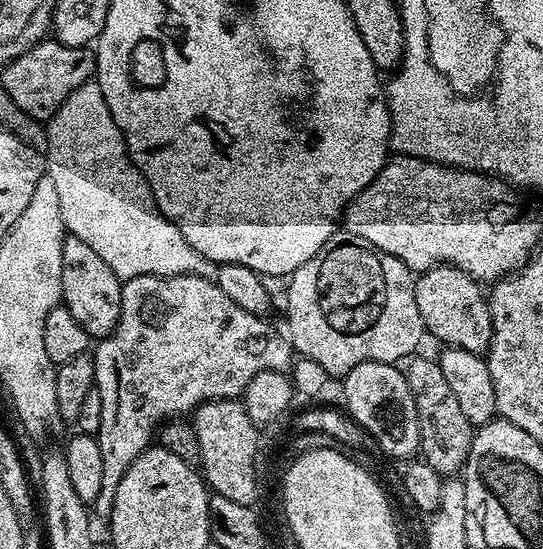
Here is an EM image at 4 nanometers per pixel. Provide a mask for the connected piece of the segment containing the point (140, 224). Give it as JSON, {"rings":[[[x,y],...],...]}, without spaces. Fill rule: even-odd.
{"rings":[[[90,80],[84,82],[79,88],[75,88],[75,92],[71,92],[71,96],[67,96],[67,100],[63,100],[60,108],[55,111],[52,118],[48,119],[47,176],[51,180],[51,184],[55,184],[55,189],[59,196],[59,212],[63,212],[63,224],[65,225],[66,231],[72,237],[83,240],[83,244],[90,246],[103,259],[103,264],[107,264],[107,268],[111,268],[111,272],[115,272],[117,278],[122,280],[134,278],[135,276],[170,278],[171,276],[195,276],[197,274],[203,280],[216,282],[219,276],[218,263],[207,260],[207,256],[199,256],[199,252],[195,252],[195,248],[191,248],[191,244],[187,244],[183,232],[179,232],[179,228],[175,228],[175,224],[171,224],[163,216],[163,212],[159,212],[159,208],[155,204],[155,196],[151,192],[147,180],[139,173],[137,165],[129,158],[129,151],[125,149],[123,136],[111,116],[111,108],[107,108],[107,100],[103,100],[103,92],[97,86],[96,81]]]}

